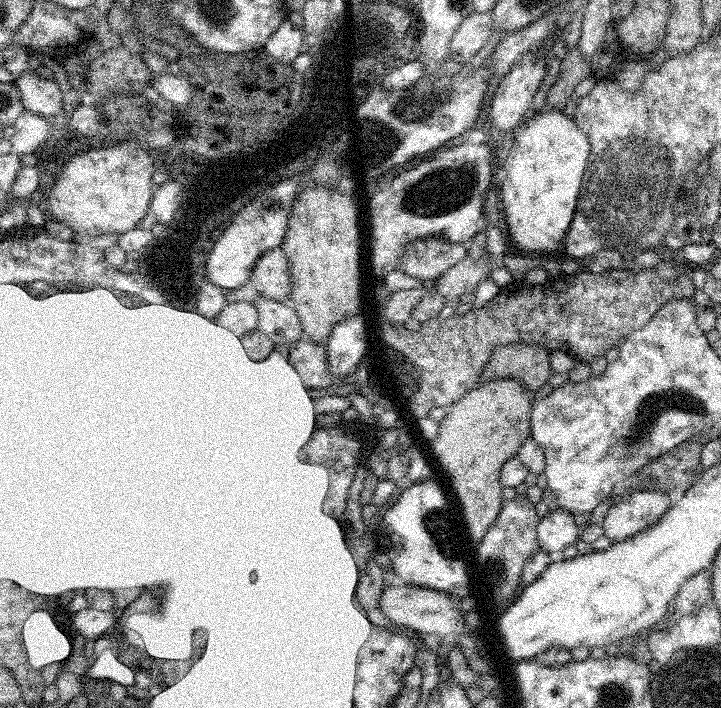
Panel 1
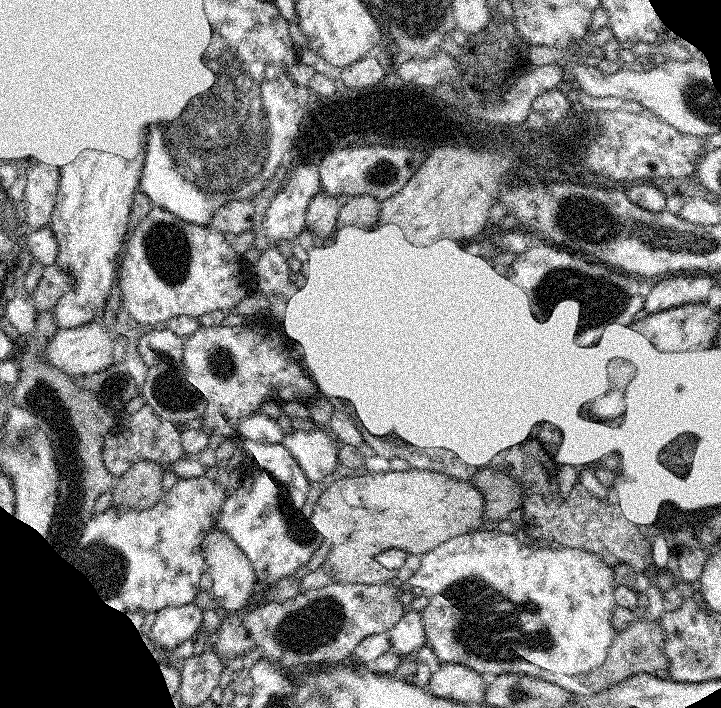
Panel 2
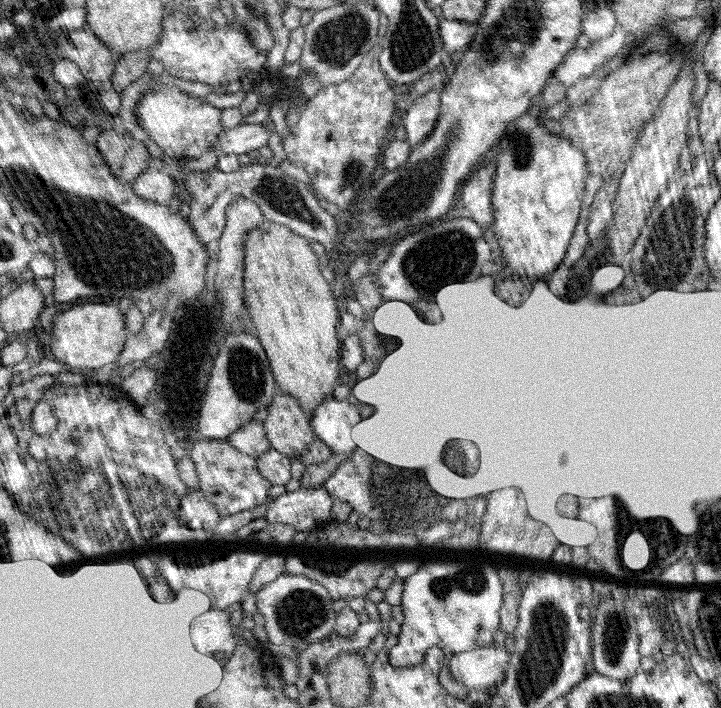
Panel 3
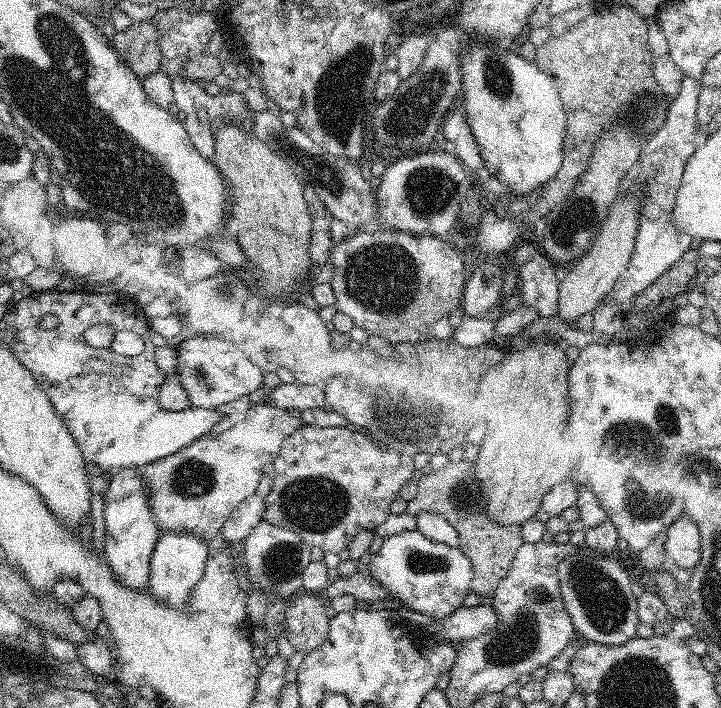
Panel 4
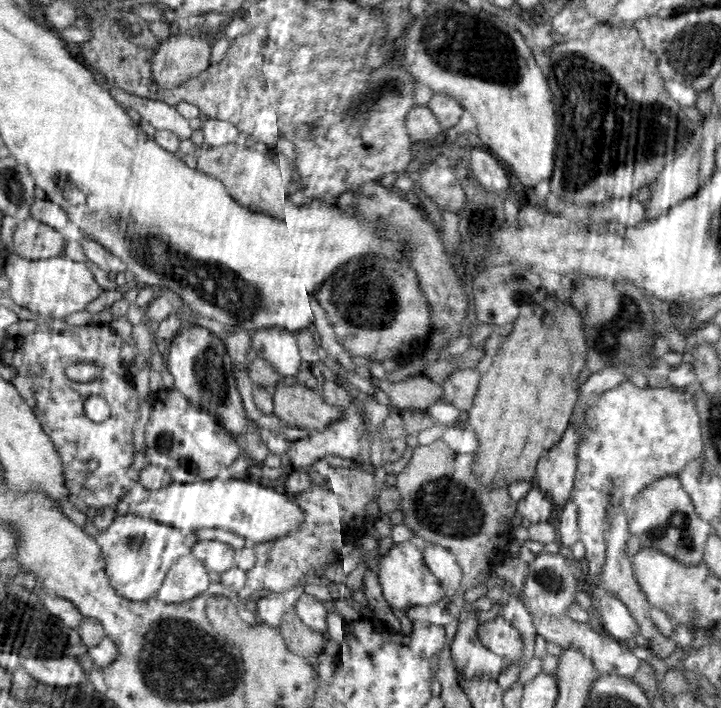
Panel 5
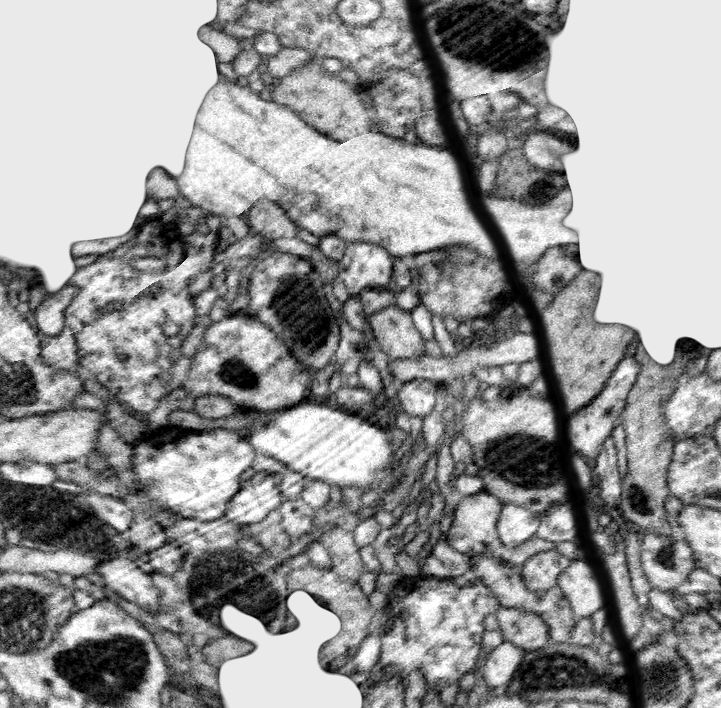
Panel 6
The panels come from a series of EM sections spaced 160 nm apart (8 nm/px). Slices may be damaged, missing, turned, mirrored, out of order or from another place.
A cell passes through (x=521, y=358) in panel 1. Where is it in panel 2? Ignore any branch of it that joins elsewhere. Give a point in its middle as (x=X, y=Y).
(x=503, y=496)

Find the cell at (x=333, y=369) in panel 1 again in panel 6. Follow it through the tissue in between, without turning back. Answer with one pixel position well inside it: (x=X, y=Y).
(x=364, y=268)

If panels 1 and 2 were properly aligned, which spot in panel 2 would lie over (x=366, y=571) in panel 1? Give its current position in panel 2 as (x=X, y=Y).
(x=216, y=483)

